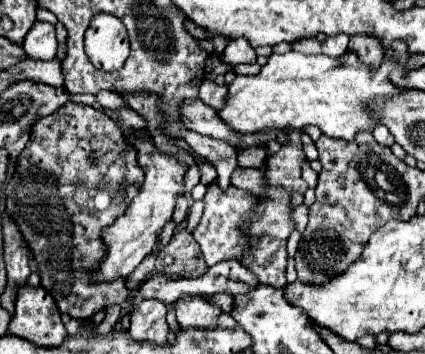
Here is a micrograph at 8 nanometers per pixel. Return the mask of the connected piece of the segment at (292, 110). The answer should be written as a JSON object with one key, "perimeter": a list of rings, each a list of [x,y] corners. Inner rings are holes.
{"perimeter":[[[395,42],[379,70],[371,72],[359,62],[355,52],[347,52],[343,60],[331,60],[325,54],[307,56],[301,52],[271,54],[269,62],[253,76],[237,76],[227,84],[225,106],[219,108],[219,118],[229,124],[233,132],[253,134],[263,130],[303,130],[305,126],[317,126],[325,136],[353,140],[359,130],[373,130],[377,122],[369,116],[369,100],[377,96],[395,96],[403,90],[389,82],[389,74],[395,68],[407,70],[407,46]],[[389,54],[397,54],[399,62],[393,62]]]}

